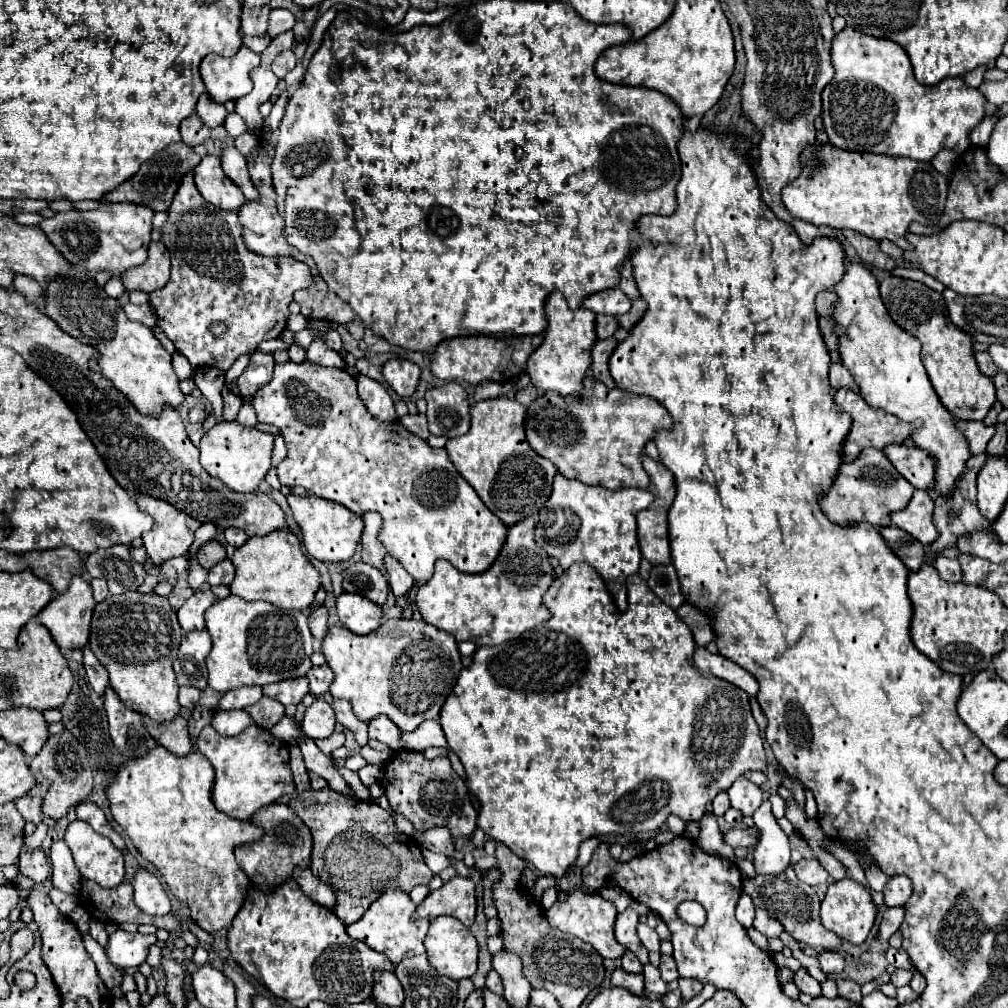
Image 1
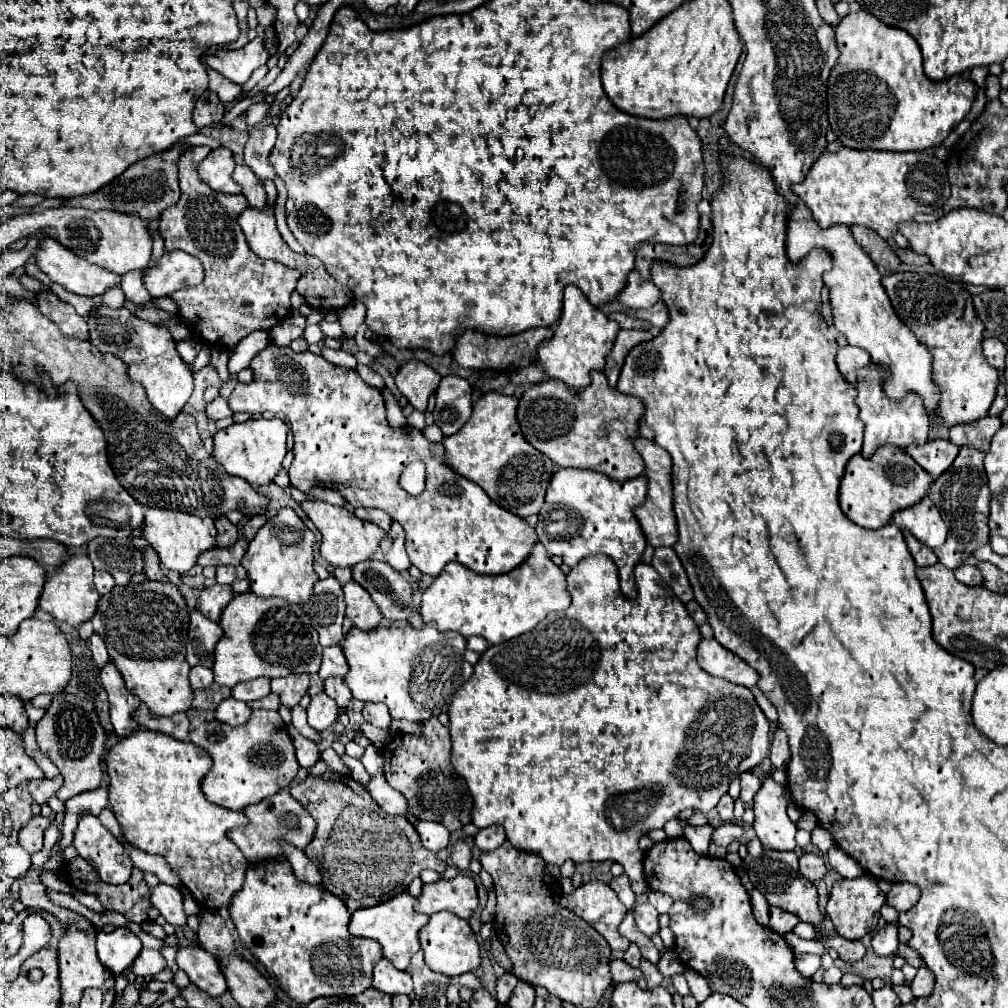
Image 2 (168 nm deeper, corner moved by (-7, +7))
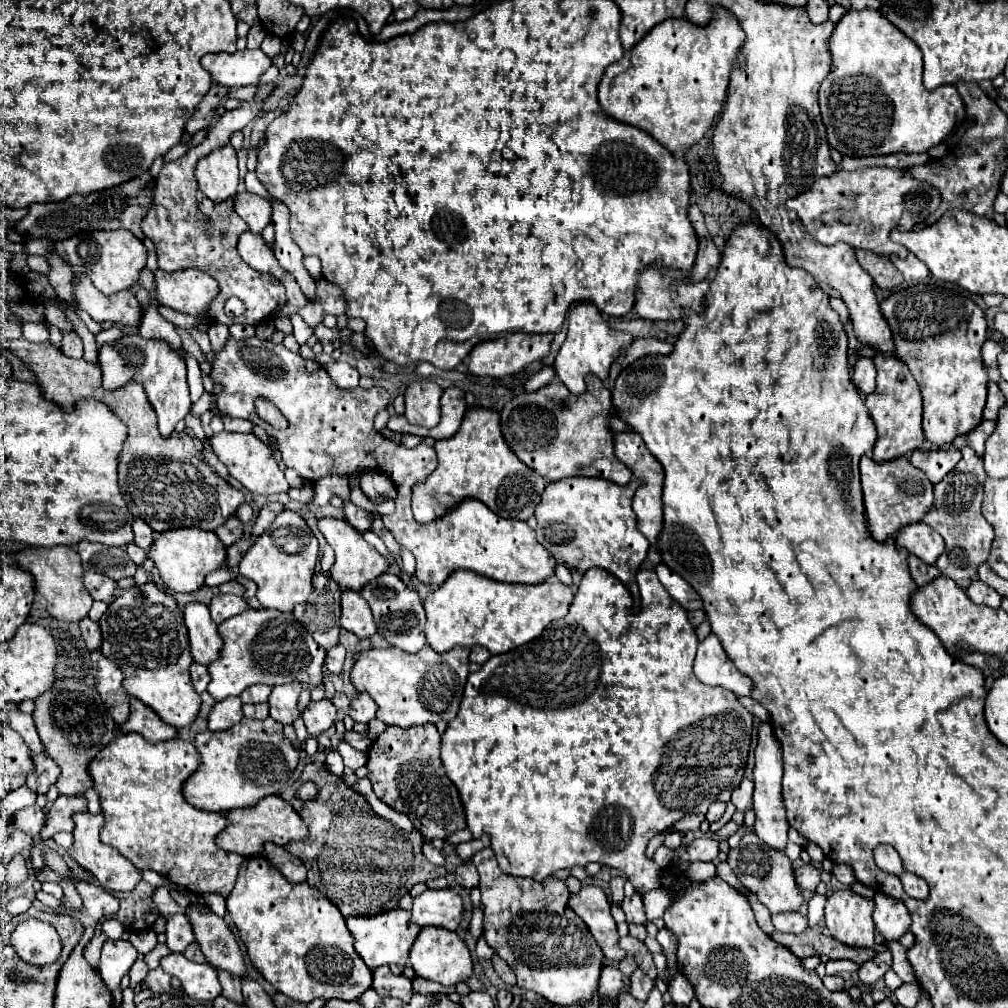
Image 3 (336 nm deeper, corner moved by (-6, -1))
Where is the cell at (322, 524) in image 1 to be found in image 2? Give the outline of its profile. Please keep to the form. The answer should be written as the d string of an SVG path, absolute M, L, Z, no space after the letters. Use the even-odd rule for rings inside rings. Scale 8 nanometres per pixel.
M306 501L306 503L302 503L302 511L322 533L320 555L334 567L354 567L360 561L372 559L380 541L386 537L386 533L380 527L374 527L374 523L366 523L366 521L358 519L354 513L346 511L344 507L336 507L330 503Z

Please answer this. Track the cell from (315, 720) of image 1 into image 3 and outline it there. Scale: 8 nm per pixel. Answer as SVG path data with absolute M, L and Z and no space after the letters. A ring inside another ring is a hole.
M329 699L311 701L307 709L303 711L303 721L311 737L319 737L323 731L327 731L335 723L337 709Z

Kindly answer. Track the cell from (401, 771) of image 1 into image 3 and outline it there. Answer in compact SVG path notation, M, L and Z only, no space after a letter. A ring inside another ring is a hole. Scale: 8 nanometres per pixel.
M425 723L409 729L387 727L387 731L373 741L367 755L369 779L375 795L389 807L405 813L425 839L447 839L451 833L467 827L459 791L443 769L439 749L441 735L437 727Z

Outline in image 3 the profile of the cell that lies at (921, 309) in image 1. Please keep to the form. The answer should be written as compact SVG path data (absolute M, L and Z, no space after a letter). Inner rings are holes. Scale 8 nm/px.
M919 283L901 289L881 301L881 313L893 331L897 357L909 367L921 389L923 431L925 431L925 439L929 439L929 443L935 447L949 445L955 437L973 431L973 427L977 427L983 419L989 377L987 377L987 369L983 367L981 347L987 341L987 321L983 309L963 293L965 291L957 285Z

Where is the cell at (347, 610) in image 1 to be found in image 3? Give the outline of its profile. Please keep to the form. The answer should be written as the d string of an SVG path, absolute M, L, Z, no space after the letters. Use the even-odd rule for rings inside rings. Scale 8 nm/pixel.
M349 589L343 591L341 627L355 633L359 639L367 639L375 633L375 623L369 605L357 591L349 591Z

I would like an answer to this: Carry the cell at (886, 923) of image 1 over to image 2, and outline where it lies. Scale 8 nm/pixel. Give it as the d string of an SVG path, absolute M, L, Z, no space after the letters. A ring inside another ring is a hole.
M886 925L872 939L872 949L880 957L890 957L898 951L898 925Z

